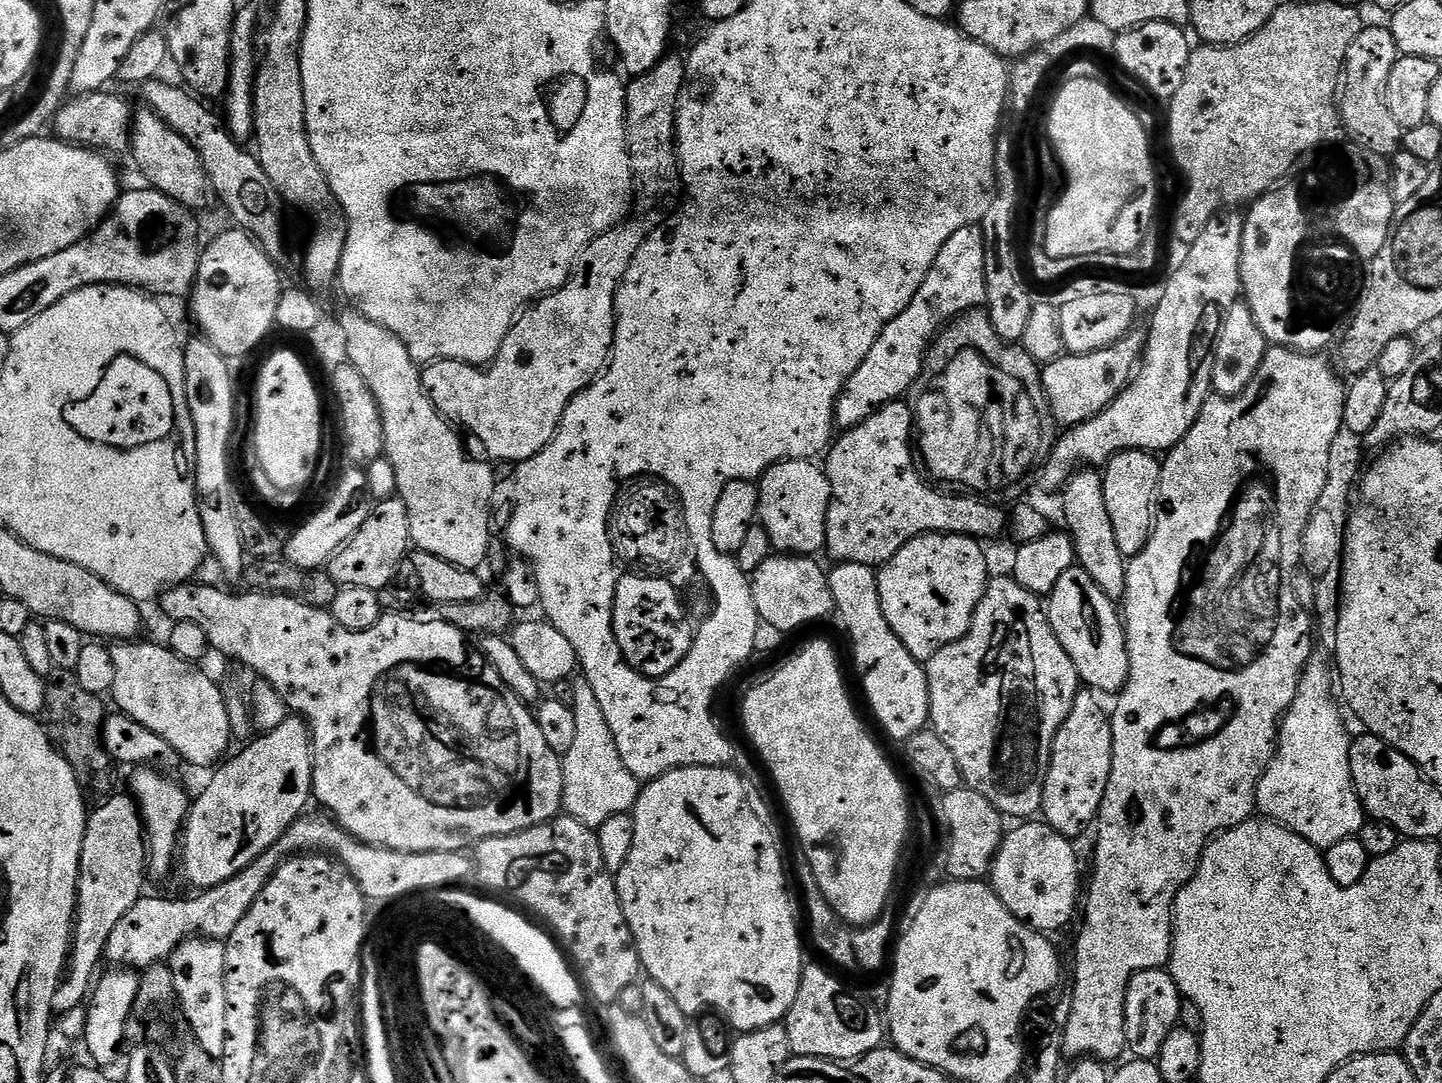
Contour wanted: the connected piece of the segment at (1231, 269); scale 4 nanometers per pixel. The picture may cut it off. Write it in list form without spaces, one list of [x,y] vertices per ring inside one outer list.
[[[1241,213],[1230,218],[1226,214],[1212,216],[1202,234],[1193,244],[1187,245],[1184,261],[1176,268],[1176,273],[1168,280],[1156,309],[1152,312],[1152,325],[1146,328],[1146,343],[1142,353],[1142,363],[1133,375],[1127,388],[1122,389],[1114,402],[1094,418],[1067,429],[1052,446],[1052,453],[1042,465],[1044,484],[1048,488],[1063,489],[1072,473],[1084,466],[1104,466],[1119,452],[1167,453],[1194,426],[1211,393],[1213,360],[1212,351],[1215,338],[1220,332],[1220,319],[1209,316],[1217,308],[1223,310],[1229,304],[1239,301],[1242,294],[1240,278],[1241,242],[1244,233],[1244,219]]]

